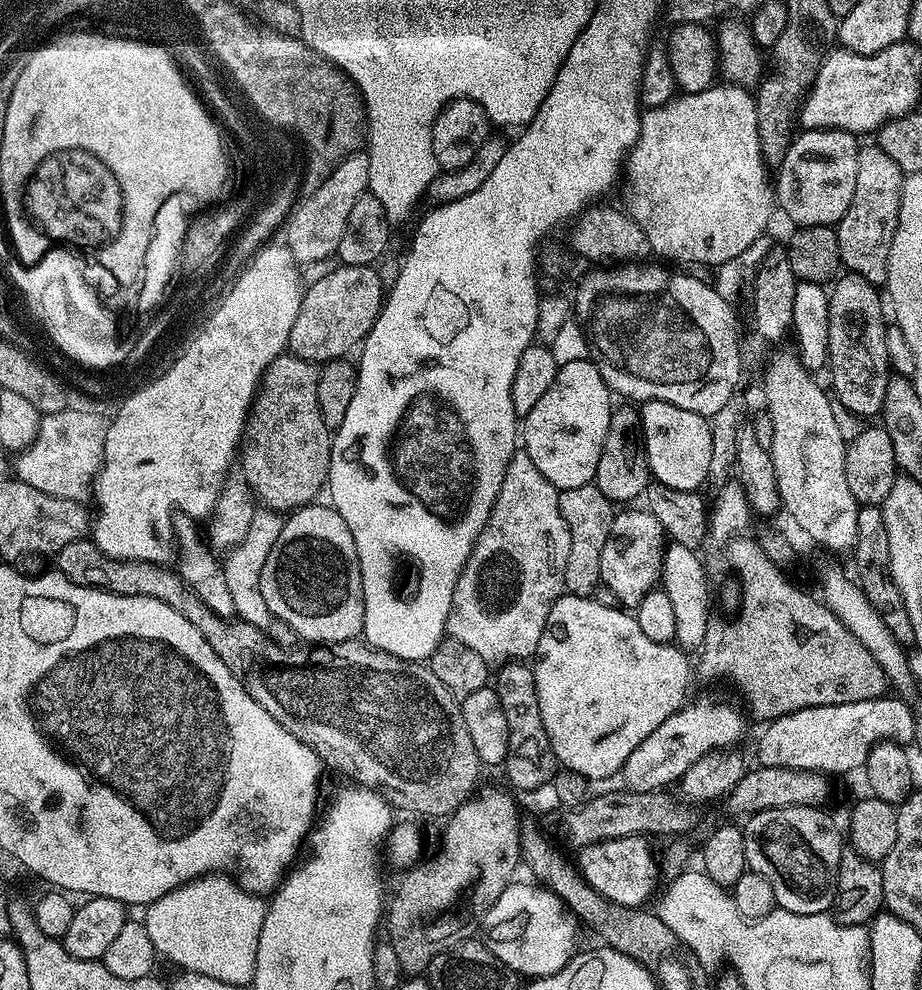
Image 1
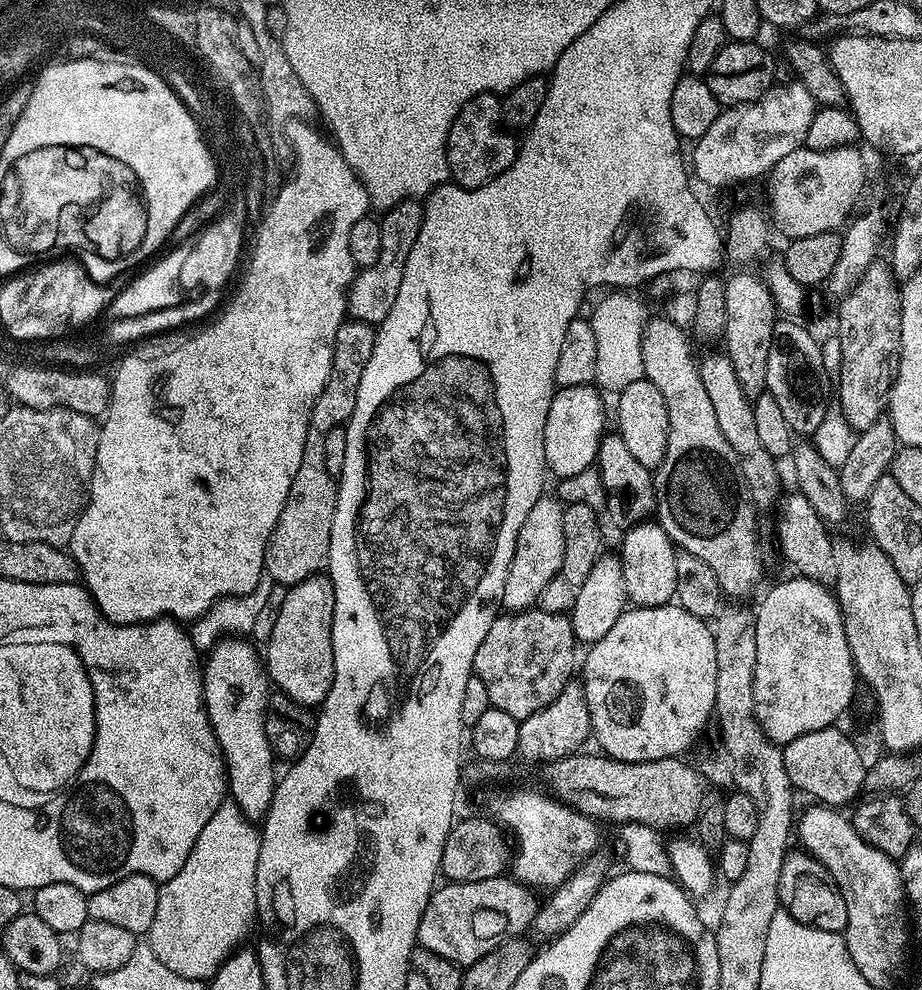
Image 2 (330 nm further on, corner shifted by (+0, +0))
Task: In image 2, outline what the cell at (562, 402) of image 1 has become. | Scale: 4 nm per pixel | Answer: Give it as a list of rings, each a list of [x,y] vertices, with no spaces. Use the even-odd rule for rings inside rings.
[[[592,384],[557,387],[553,392],[544,427],[544,463],[553,477],[578,474],[596,464],[600,438],[606,432],[603,398],[601,389]]]

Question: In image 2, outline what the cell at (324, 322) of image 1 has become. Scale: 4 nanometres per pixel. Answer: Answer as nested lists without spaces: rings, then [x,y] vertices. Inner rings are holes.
[[[419,199],[395,204],[379,217],[380,226],[384,230],[382,254],[374,266],[361,268],[353,275],[352,284],[348,287],[346,307],[351,319],[378,326],[386,314],[390,314],[390,306],[394,306],[394,298],[398,295],[398,286],[402,286],[402,270],[406,266],[406,258],[410,258],[410,250],[414,250],[414,242],[418,242],[418,230],[422,230],[423,217],[424,205]]]

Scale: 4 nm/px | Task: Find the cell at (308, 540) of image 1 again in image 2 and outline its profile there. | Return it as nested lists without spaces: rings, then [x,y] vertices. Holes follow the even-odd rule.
[[[317,574],[287,589],[284,601],[276,612],[272,633],[268,636],[266,671],[268,679],[295,703],[319,706],[334,682],[334,586],[326,574]]]

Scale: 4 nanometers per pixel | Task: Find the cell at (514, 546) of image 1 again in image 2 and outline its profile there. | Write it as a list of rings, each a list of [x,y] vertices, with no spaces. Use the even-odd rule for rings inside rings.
[[[545,494],[534,502],[530,514],[526,514],[526,522],[518,530],[518,538],[514,546],[514,558],[510,562],[510,570],[506,574],[503,607],[515,614],[533,607],[532,604],[560,575],[564,543],[562,542],[562,514],[565,505],[555,495]]]

